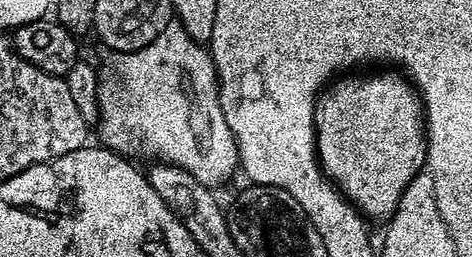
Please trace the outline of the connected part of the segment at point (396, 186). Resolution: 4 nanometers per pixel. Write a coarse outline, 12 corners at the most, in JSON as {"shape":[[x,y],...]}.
{"shape":[[401,71],[342,74],[314,107],[318,162],[385,221],[426,162]]}

